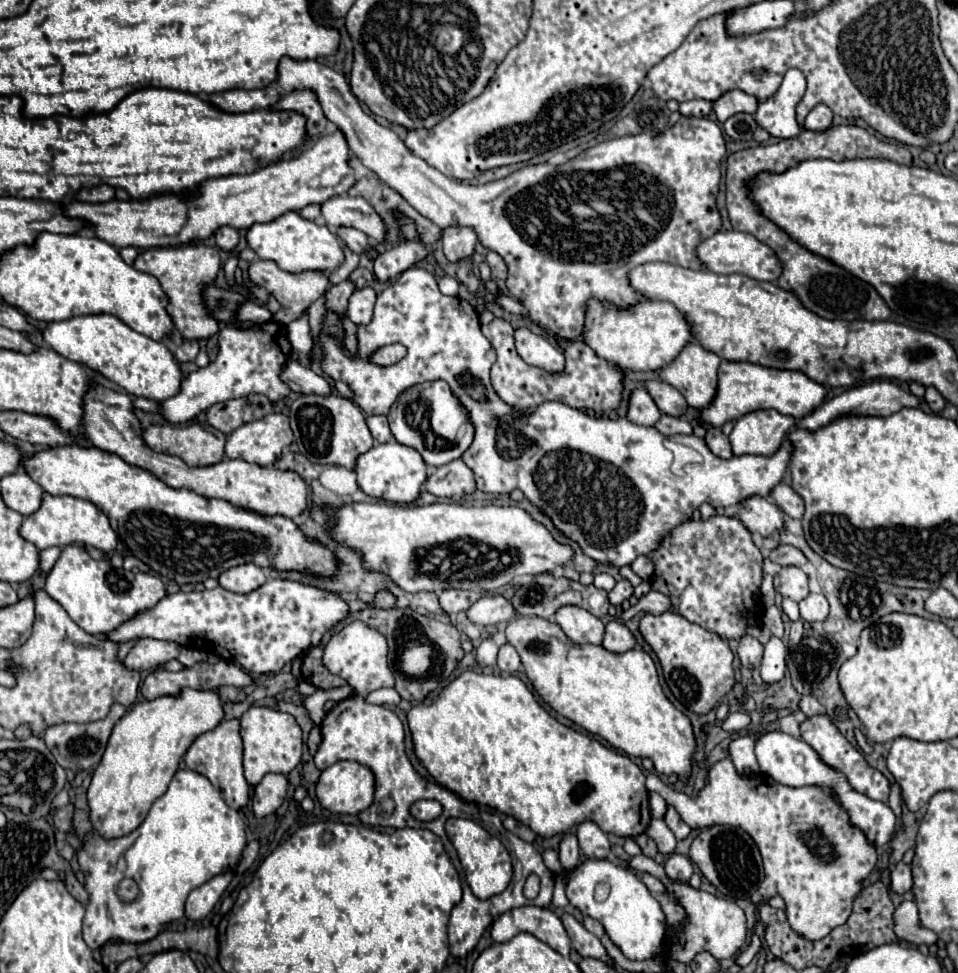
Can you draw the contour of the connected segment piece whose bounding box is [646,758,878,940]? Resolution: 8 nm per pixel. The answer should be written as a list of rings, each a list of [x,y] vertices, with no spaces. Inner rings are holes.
[[[726,758],[708,768],[706,784],[696,796],[676,792],[656,774],[648,774],[646,788],[650,792],[660,792],[690,828],[704,830],[716,824],[744,828],[756,840],[766,872],[764,882],[752,896],[754,904],[768,902],[772,896],[782,896],[790,928],[806,940],[820,940],[828,936],[832,928],[848,920],[864,878],[878,862],[874,844],[868,842],[860,828],[850,826],[848,812],[818,786],[790,788],[766,774],[740,776]],[[812,832],[818,832],[832,846],[832,854],[818,856],[806,844]]]

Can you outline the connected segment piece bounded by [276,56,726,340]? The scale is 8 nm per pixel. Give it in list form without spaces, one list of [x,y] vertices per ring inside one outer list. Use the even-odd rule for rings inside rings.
[[[284,56],[278,64],[276,84],[284,94],[294,90],[312,90],[322,106],[328,122],[344,134],[348,150],[360,158],[364,166],[376,172],[390,188],[394,188],[404,200],[414,206],[422,216],[432,220],[436,226],[446,228],[452,224],[468,224],[476,228],[478,240],[488,248],[498,252],[508,264],[508,292],[518,298],[528,318],[534,324],[554,332],[560,338],[576,340],[584,330],[586,304],[590,298],[600,302],[612,302],[618,308],[630,308],[644,302],[646,296],[630,286],[628,272],[646,262],[668,262],[680,264],[690,270],[704,270],[706,266],[696,256],[696,246],[706,238],[714,236],[722,228],[722,218],[716,208],[716,194],[720,186],[720,164],[726,154],[724,136],[716,122],[710,118],[680,118],[676,126],[662,132],[642,132],[636,136],[622,136],[614,140],[604,140],[576,158],[552,166],[534,164],[516,170],[514,174],[490,182],[490,184],[464,184],[444,176],[440,170],[428,166],[418,156],[412,156],[404,142],[390,130],[380,126],[372,116],[364,114],[356,96],[350,92],[348,82],[340,72],[328,68],[316,60],[294,60]],[[572,200],[618,200],[616,214],[580,218],[572,216],[568,208]]]

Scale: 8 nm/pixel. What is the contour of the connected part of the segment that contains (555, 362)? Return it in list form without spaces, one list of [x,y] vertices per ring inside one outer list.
[[[528,328],[514,330],[514,344],[520,358],[526,364],[544,368],[548,372],[562,372],[564,370],[564,354],[544,336],[534,334]]]

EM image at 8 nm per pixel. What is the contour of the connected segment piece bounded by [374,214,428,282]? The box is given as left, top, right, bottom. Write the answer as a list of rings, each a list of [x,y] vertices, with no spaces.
[[[396,214],[396,216],[404,222],[402,234],[406,240],[375,259],[374,274],[380,282],[388,282],[388,280],[396,278],[400,272],[410,268],[416,260],[424,260],[428,254],[426,246],[418,240],[418,234],[414,230],[414,222],[408,218],[402,218],[400,214]]]

